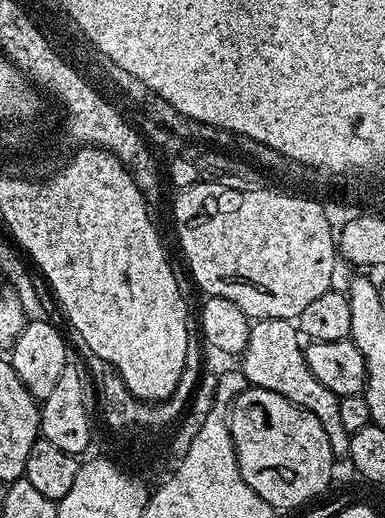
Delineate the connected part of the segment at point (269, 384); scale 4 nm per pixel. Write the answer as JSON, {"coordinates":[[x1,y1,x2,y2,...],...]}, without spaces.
{"coordinates":[[261,319,251,326,248,343,241,354,240,370,244,373,248,384,262,387,268,391,287,397,295,405,315,413,331,441,334,456,345,457,349,454,350,432,343,427,343,417,339,417,341,399,319,377,315,377,306,364,304,348,301,344,298,328,287,319]]}

